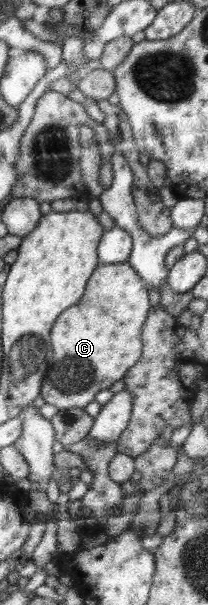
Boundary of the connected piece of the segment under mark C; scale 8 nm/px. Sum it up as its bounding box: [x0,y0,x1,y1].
[40,262,150,410]

